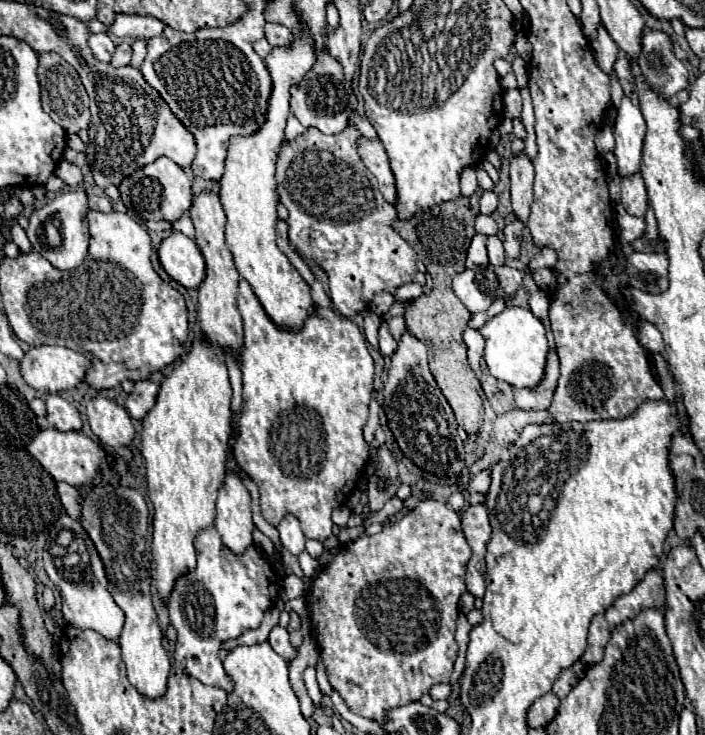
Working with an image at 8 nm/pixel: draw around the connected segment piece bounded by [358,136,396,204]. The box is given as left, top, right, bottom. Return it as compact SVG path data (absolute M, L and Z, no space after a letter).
M362 136L362 138L358 140L358 154L360 154L364 166L376 176L382 196L384 196L390 204L394 204L394 200L396 200L394 174L392 174L392 170L390 170L388 156L386 156L386 150L384 150L382 142L380 142L378 138L366 138L366 136Z

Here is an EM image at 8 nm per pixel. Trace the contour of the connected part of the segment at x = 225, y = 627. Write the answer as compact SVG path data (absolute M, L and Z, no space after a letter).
M208 526L196 534L194 548L198 554L198 564L194 570L176 580L166 604L170 624L178 630L174 658L186 674L206 682L208 686L218 686L230 692L230 676L224 672L222 662L218 660L220 642L238 638L246 630L260 626L264 612L278 598L280 578L276 576L274 566L254 546L248 546L244 554L230 552L214 526Z

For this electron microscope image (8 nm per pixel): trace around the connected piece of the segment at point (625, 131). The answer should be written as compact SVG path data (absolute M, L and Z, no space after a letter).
M626 96L618 106L618 118L614 124L614 138L616 138L616 160L618 160L618 174L630 176L640 172L640 158L642 158L642 142L646 136L646 122L640 114L640 108L634 106Z

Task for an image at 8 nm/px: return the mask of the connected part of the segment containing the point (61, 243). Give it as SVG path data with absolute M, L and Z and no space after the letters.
M66 190L54 194L48 202L42 206L34 208L32 214L28 216L28 238L32 246L46 258L50 260L56 268L60 270L72 270L82 264L88 252L88 196L84 190Z

